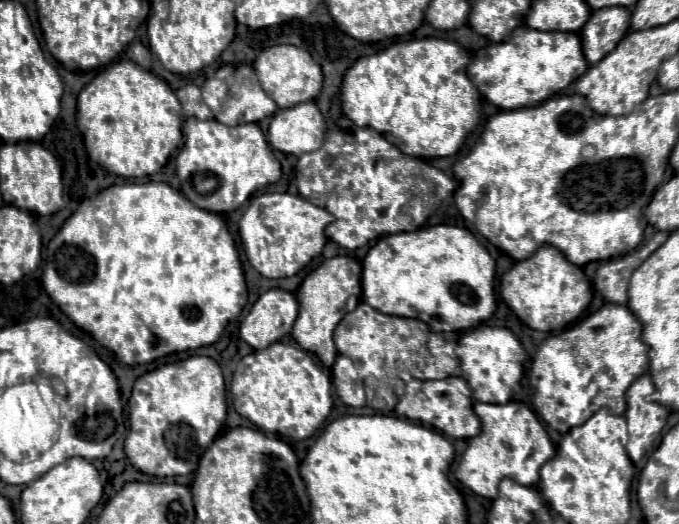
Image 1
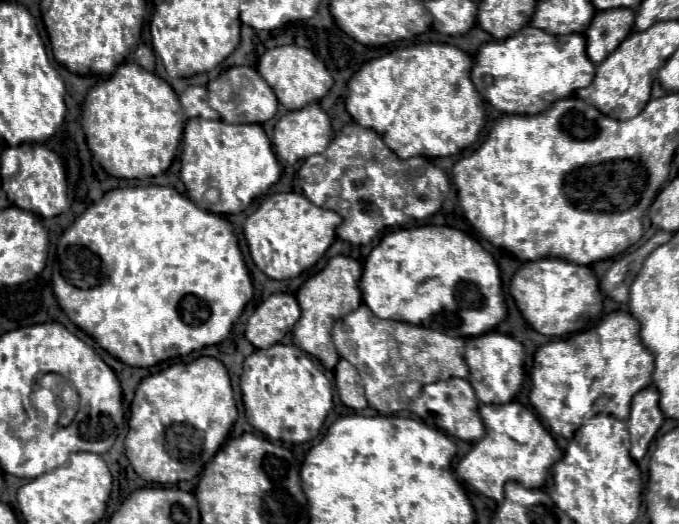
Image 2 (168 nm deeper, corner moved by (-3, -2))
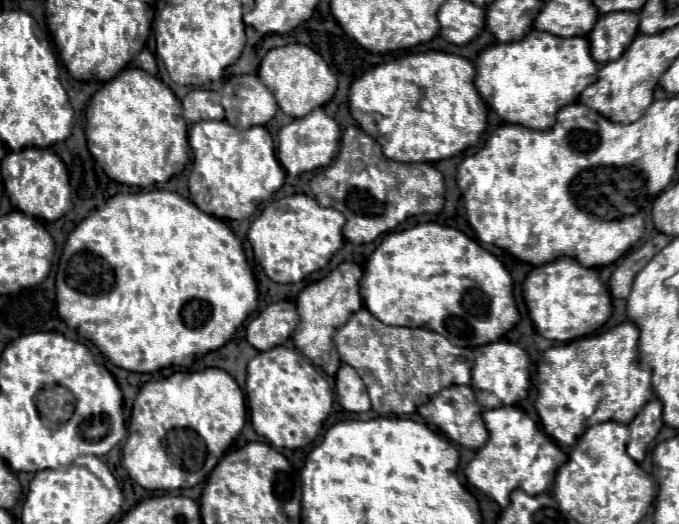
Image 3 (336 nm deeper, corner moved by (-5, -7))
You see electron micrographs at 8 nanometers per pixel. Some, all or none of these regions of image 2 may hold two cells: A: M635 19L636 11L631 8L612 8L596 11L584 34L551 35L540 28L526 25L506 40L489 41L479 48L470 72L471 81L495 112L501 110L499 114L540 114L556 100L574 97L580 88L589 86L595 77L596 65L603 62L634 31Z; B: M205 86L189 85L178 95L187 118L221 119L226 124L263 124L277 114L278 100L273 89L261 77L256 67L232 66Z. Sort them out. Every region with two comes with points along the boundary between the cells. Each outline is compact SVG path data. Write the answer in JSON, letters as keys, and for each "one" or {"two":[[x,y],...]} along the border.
{"A":{"two":[[584,34],[585,51],[588,57],[596,64]]},"B":{"two":[[207,89],[208,104],[220,118]]}}

